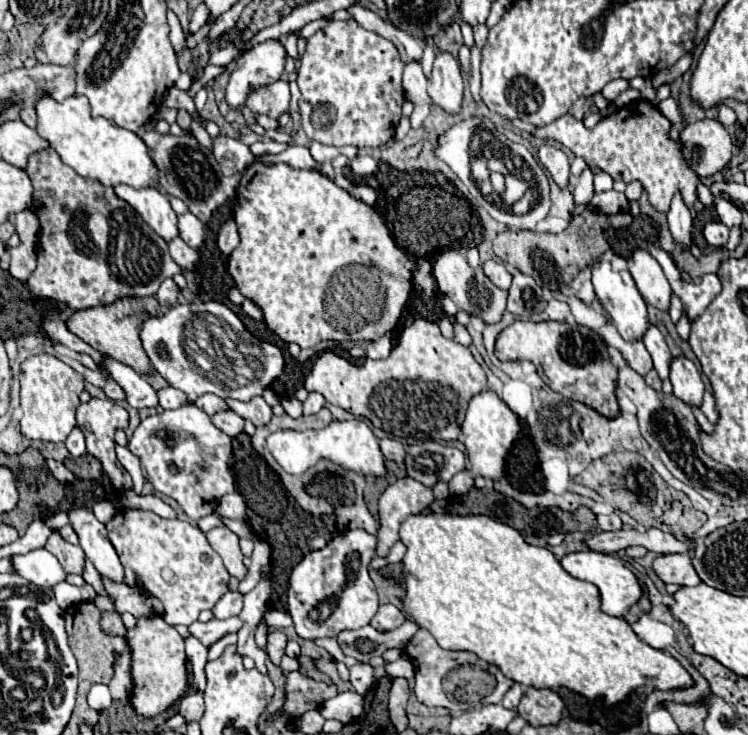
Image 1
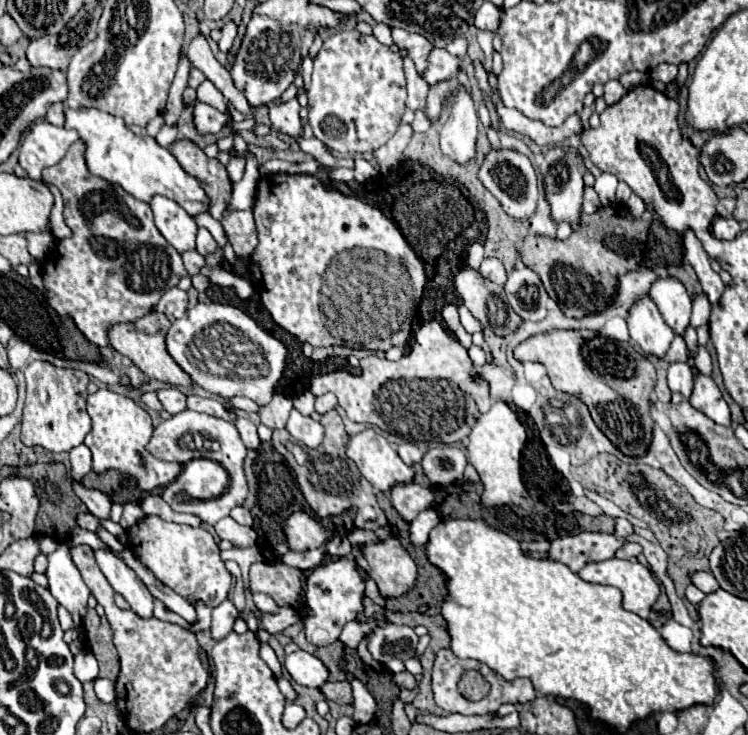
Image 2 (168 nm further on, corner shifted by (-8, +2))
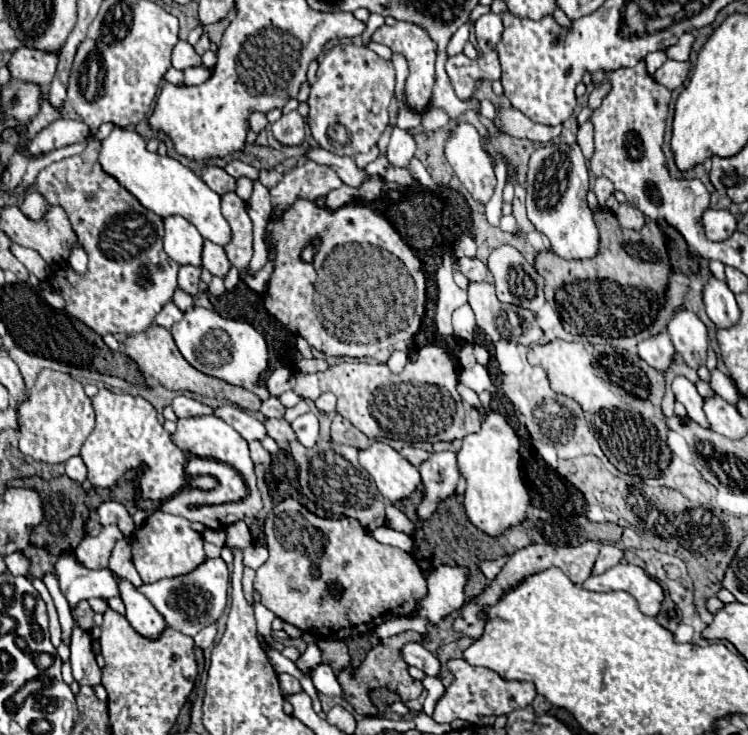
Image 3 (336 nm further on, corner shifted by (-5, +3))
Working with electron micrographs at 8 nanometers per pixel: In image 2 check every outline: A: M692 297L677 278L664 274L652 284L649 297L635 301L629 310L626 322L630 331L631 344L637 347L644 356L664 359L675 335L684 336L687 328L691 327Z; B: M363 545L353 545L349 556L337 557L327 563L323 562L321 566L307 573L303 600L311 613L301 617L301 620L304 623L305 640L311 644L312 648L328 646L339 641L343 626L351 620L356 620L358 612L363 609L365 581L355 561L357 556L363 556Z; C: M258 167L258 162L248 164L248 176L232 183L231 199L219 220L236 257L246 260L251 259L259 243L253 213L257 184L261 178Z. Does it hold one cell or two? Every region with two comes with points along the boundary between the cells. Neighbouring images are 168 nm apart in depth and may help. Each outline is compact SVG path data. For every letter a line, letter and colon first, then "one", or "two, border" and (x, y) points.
A: two, border (649, 297), (655, 304), (663, 321), (675, 334)
B: one
C: two, border (228, 206), (234, 209), (252, 209)

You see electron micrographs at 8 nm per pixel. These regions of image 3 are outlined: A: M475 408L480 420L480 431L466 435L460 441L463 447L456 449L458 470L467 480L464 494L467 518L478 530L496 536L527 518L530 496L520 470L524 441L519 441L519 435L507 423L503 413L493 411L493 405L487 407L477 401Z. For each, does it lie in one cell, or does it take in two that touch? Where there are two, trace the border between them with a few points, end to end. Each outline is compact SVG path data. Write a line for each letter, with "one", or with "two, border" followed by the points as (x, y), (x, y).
A: one

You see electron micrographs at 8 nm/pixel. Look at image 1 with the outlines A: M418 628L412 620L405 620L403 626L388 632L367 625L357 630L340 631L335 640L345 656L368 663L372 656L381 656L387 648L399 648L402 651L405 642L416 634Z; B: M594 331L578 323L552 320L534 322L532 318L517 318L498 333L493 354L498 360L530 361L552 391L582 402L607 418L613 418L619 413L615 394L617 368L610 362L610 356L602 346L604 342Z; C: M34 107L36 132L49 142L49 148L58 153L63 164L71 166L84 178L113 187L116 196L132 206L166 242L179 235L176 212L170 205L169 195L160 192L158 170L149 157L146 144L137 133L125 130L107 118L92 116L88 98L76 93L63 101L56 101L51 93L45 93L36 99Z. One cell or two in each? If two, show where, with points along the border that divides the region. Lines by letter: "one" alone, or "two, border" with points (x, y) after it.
A: one
B: one
C: two, border (112, 186), (117, 183), (125, 183), (133, 187), (143, 187), (145, 185), (157, 187)

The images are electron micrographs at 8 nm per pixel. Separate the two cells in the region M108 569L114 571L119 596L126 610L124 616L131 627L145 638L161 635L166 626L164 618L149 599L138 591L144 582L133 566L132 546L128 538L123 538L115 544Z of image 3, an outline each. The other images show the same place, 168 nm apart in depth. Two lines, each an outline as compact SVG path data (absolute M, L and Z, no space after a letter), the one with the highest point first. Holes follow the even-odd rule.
M123 538L115 544L111 558L109 560L110 571L114 571L121 577L131 581L135 587L141 587L144 584L143 579L139 576L137 569L133 566L132 546L128 538Z
M117 574L114 576L126 610L124 616L129 620L131 627L145 638L156 638L161 635L166 626L161 613L131 581Z

